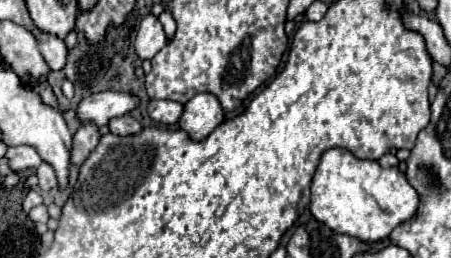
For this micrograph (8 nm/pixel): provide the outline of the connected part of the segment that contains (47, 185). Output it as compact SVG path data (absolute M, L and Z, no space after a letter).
M42 162L42 164L38 166L36 176L38 176L38 186L40 186L42 190L52 190L52 188L58 186L58 178L56 178L56 174L54 174L54 168L52 168L48 162Z

